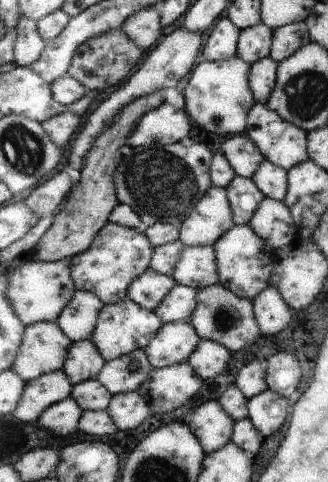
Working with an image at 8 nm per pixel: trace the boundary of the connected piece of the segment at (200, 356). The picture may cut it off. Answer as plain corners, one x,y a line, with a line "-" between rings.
201,338
187,363
196,370
199,377
215,378
226,368
230,358
232,354
224,345

